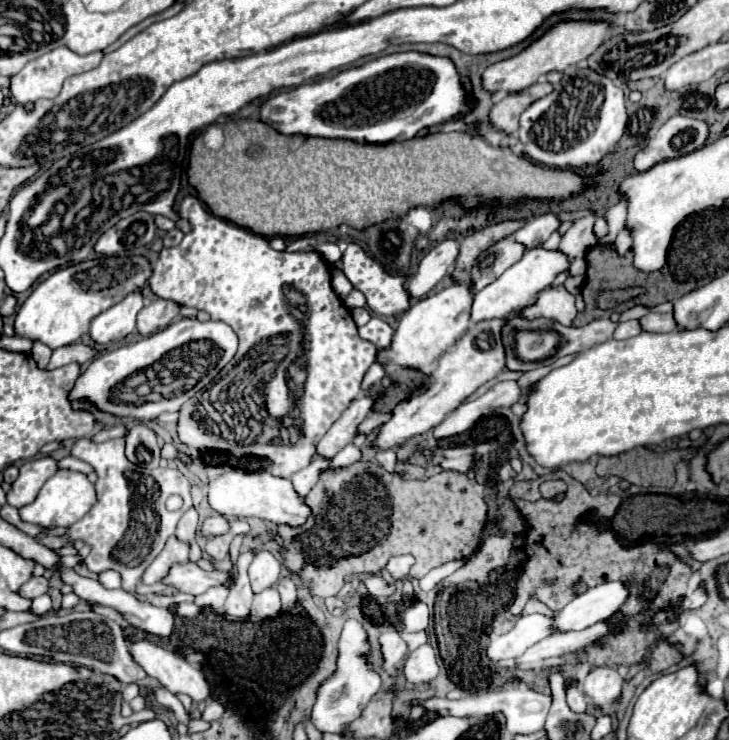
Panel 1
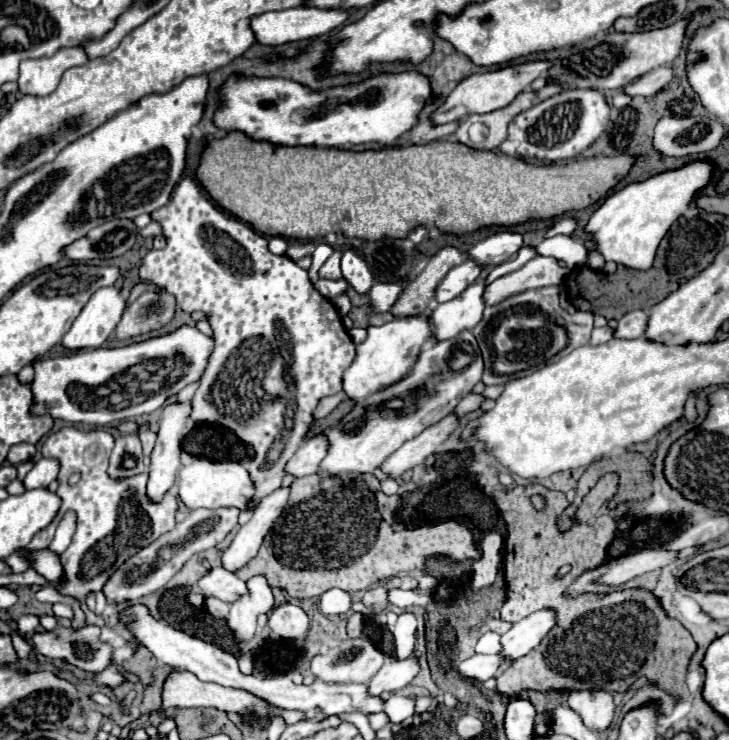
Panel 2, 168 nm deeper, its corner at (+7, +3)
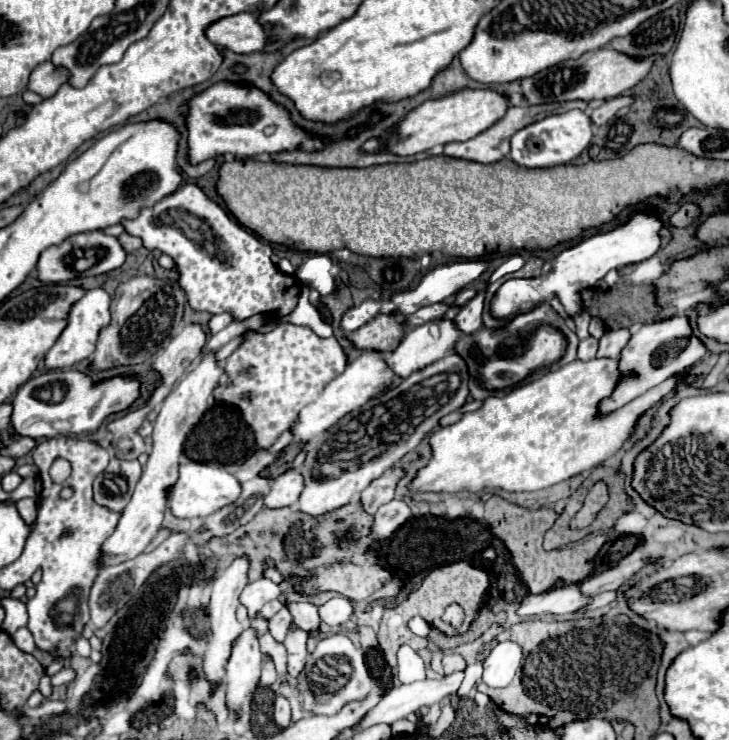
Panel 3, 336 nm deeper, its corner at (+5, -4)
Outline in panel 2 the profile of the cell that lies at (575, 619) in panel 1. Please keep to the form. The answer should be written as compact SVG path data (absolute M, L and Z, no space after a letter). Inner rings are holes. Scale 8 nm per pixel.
M552 608L538 610L522 618L506 634L502 634L502 654L506 654L510 660L522 660L522 656L536 648L544 636L548 636L548 632L556 626L556 620L558 616L552 612Z

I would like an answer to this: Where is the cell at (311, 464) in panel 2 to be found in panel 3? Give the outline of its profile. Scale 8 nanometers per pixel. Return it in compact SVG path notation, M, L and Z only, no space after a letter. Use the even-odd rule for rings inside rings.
M292 469L286 471L284 475L280 475L272 481L270 493L264 499L264 507L266 509L292 507L298 501L300 493L302 493L302 487L304 487L302 475L298 471L292 471Z

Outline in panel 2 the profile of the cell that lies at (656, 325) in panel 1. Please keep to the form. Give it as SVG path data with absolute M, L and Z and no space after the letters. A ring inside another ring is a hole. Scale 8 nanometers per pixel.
M632 310L618 320L616 338L640 338L644 336L644 324L648 324L648 314L644 310Z

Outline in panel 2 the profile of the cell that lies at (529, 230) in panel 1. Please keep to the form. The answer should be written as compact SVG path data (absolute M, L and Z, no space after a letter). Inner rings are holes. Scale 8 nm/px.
M500 230L492 236L488 236L486 240L474 244L468 254L480 262L480 264L488 264L488 266L498 266L506 260L510 260L512 256L516 256L516 252L522 248L522 234L520 232L510 232L510 230Z

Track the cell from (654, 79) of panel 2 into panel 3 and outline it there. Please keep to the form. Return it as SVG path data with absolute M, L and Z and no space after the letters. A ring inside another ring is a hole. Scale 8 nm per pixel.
M616 97L616 99L608 99L602 107L590 109L590 111L588 111L590 121L594 123L594 127L600 127L600 125L608 123L608 121L616 115L616 111L618 111L620 107L628 107L630 103L632 103L632 97Z

